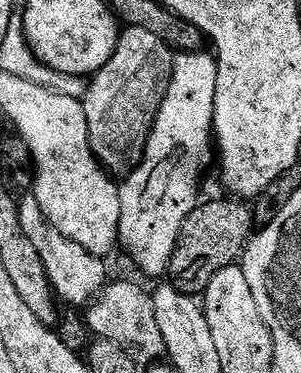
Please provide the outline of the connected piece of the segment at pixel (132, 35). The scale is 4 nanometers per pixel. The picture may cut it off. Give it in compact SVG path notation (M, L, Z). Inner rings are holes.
M127 26L119 33L113 58L109 58L109 62L105 62L105 66L101 66L101 70L90 77L81 97L85 122L89 126L89 142L93 154L99 159L99 165L106 168L112 177L126 178L142 162L147 139L161 110L161 102L165 102L165 94L169 90L173 66L176 63L176 53L164 40L157 38L157 34L149 34L149 30Z

